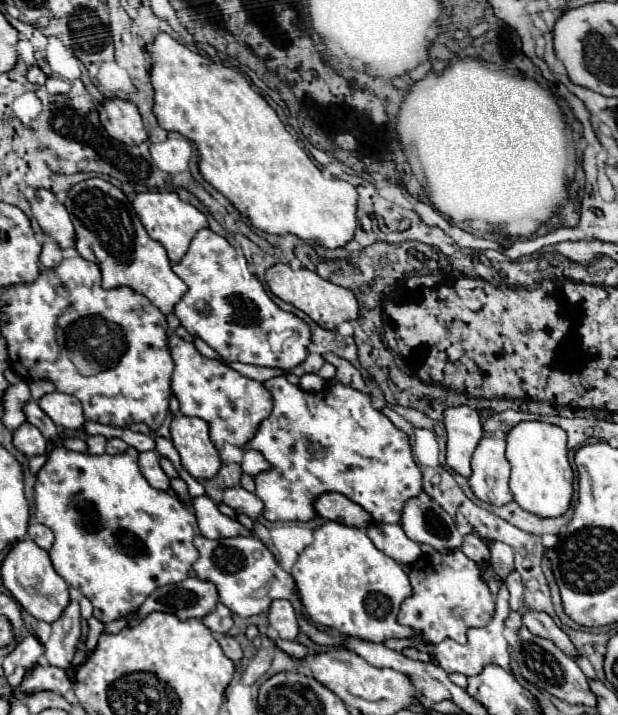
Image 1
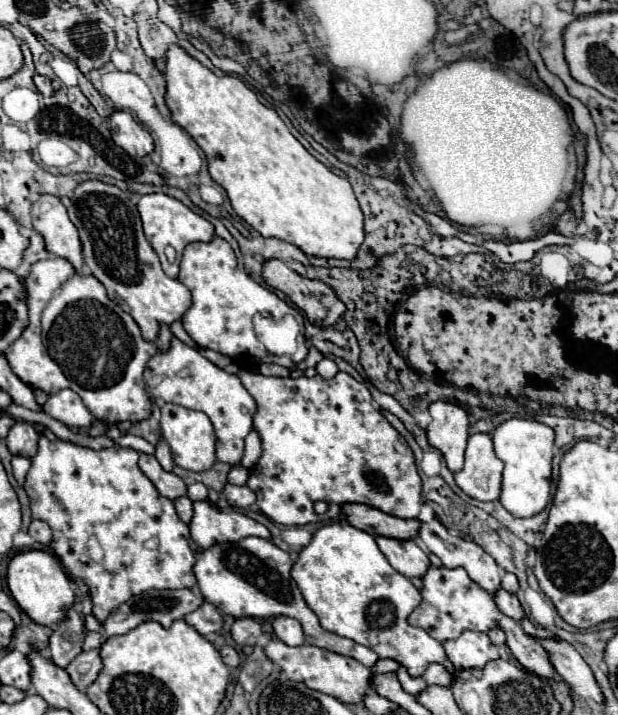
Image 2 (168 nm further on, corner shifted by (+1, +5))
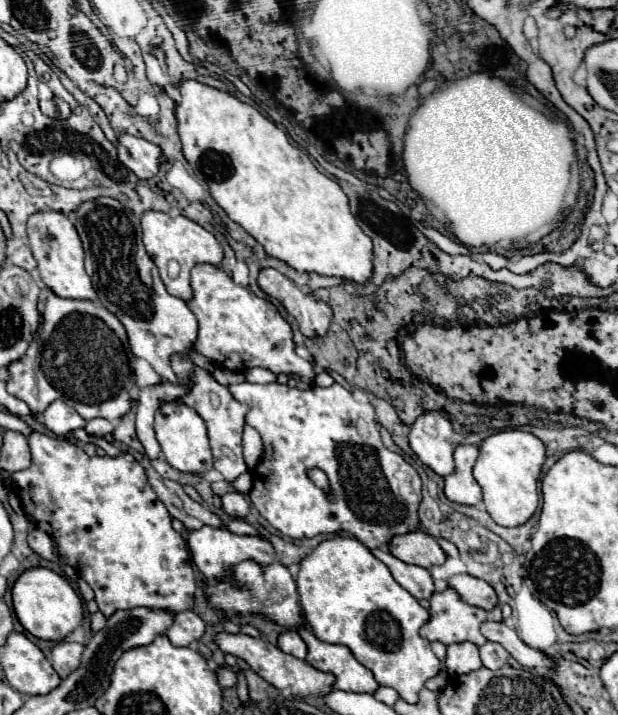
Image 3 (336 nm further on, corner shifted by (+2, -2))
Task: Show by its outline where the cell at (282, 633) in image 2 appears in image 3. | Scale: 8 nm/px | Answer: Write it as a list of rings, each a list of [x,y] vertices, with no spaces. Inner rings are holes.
[[[290,629],[290,631],[282,631],[280,637],[278,637],[278,647],[284,651],[284,653],[290,653],[298,659],[304,659],[306,657],[306,645],[304,645],[304,639],[300,637],[300,633],[296,629]]]

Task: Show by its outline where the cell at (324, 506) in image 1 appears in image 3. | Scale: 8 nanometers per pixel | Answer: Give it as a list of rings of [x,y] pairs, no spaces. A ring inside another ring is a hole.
[[[420,529],[406,533],[406,535],[396,535],[388,541],[388,549],[394,557],[398,557],[404,563],[420,565],[430,569],[432,565],[444,563],[446,555],[436,543],[436,539]]]

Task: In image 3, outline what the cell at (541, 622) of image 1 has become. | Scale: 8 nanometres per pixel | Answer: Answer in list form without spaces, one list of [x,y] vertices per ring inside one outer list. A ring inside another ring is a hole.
[[[454,575],[448,579],[448,585],[454,587],[466,603],[482,607],[486,611],[492,611],[500,603],[494,587],[472,575]]]

